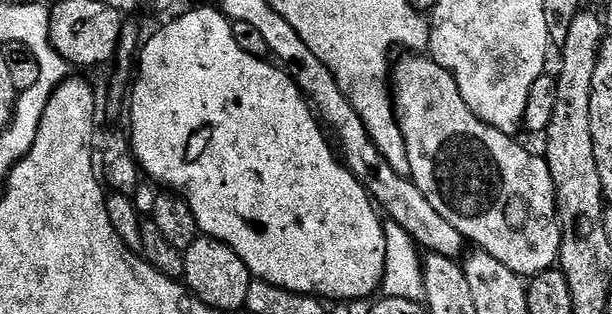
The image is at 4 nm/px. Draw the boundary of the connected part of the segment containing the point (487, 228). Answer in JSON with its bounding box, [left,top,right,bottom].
[392,54,562,278]

